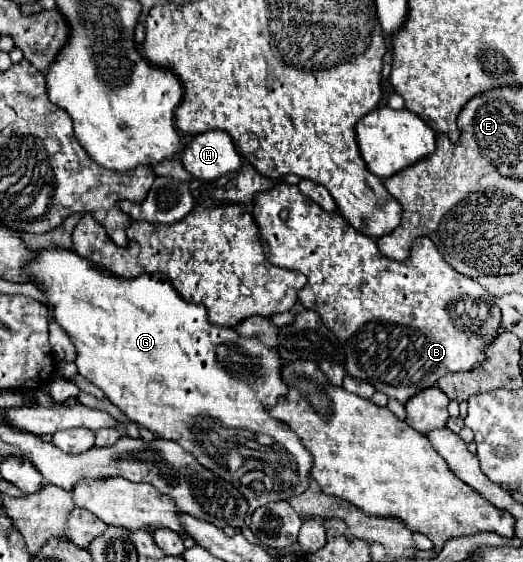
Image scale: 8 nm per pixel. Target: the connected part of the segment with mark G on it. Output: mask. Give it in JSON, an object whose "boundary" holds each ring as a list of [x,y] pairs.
{"boundary":[[[63,249],[39,251],[29,269],[37,287],[47,295],[47,307],[53,311],[53,319],[69,333],[77,347],[79,375],[97,385],[139,427],[163,439],[177,441],[193,453],[205,469],[229,481],[249,499],[251,513],[271,501],[287,501],[309,487],[311,453],[303,447],[297,433],[267,413],[269,407],[287,397],[287,385],[281,381],[281,359],[275,349],[257,339],[241,337],[235,329],[213,325],[207,309],[181,299],[169,277],[161,273],[121,279],[97,271],[77,253]]]}

